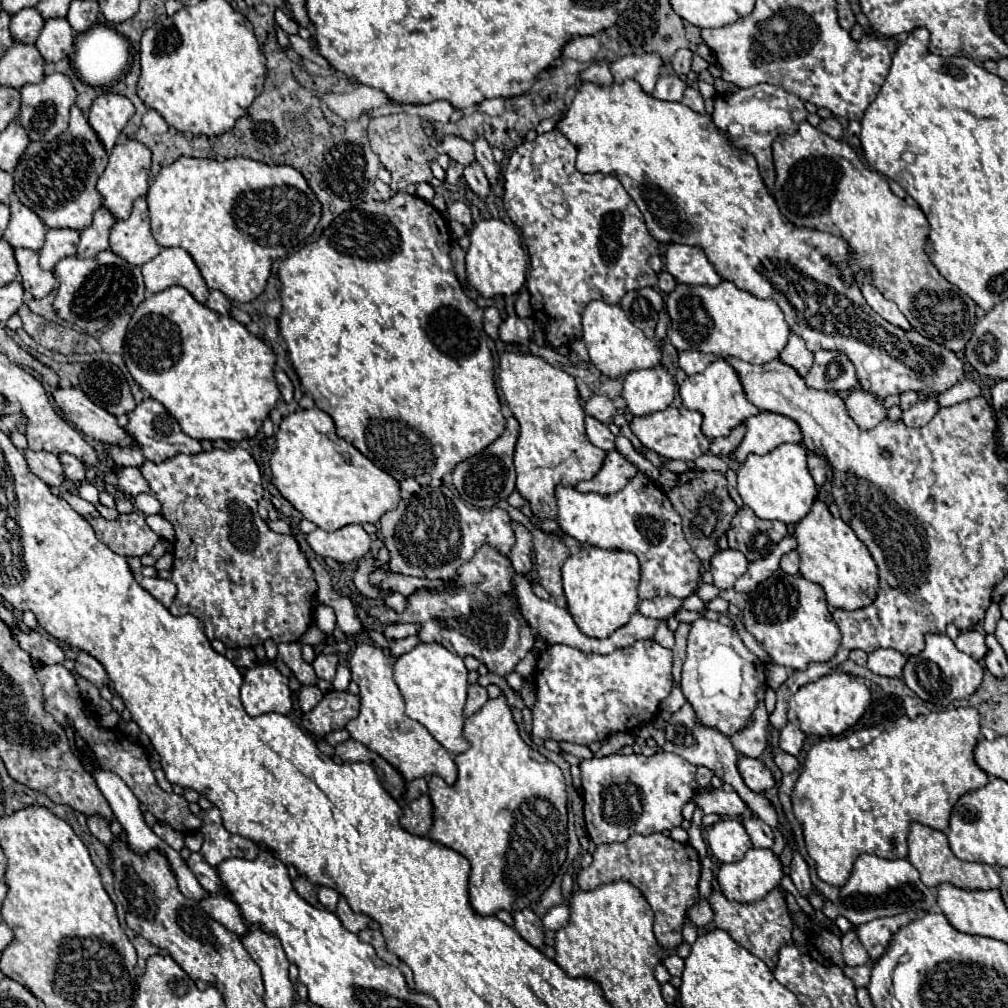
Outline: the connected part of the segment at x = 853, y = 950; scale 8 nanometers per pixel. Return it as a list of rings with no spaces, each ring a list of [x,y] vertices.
[[[849,931],[841,937],[841,943],[843,943],[843,961],[851,967],[855,965],[865,965],[869,963],[869,955],[865,951],[865,947],[861,945],[859,937],[855,931]]]

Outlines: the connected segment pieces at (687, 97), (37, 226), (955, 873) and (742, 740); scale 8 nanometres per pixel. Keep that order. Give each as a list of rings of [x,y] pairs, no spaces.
[[[687,87],[687,89],[685,89],[681,103],[683,103],[683,105],[687,105],[689,109],[697,111],[697,113],[705,113],[703,97],[701,97],[701,95],[699,95],[699,91],[697,91],[697,89],[693,89],[693,87]]]
[[[13,201],[11,205],[11,221],[5,229],[5,239],[13,247],[27,247],[27,249],[41,249],[45,241],[47,227],[39,219],[37,213],[27,209],[23,203]]]
[[[913,823],[911,825],[911,831],[909,831],[909,837],[907,837],[907,843],[909,843],[909,861],[911,865],[919,871],[921,875],[921,881],[935,889],[943,883],[951,883],[959,889],[965,889],[965,891],[977,891],[977,889],[995,889],[1001,885],[1001,879],[999,879],[999,873],[995,867],[991,865],[985,865],[985,863],[967,863],[967,861],[959,861],[953,851],[949,849],[949,843],[947,843],[947,835],[941,833],[941,831],[935,831],[935,829],[929,829],[921,823]]]
[[[759,703],[751,727],[745,727],[739,735],[731,737],[733,747],[745,757],[761,757],[761,753],[767,747],[767,739],[765,739],[767,725],[769,725],[769,715],[765,711],[765,705]]]

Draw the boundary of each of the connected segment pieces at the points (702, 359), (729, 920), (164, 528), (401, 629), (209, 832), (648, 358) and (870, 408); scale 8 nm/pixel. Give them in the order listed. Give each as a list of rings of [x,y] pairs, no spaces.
[[[681,351],[679,353],[679,367],[687,373],[687,375],[695,375],[695,373],[703,373],[703,369],[713,363],[717,357],[709,355],[709,353],[701,353],[701,351]]]
[[[773,889],[759,901],[739,903],[739,901],[729,901],[721,891],[713,891],[709,895],[709,905],[711,905],[715,917],[707,927],[703,927],[703,933],[711,931],[713,927],[727,929],[727,933],[731,933],[731,937],[737,945],[745,947],[749,953],[759,957],[773,971],[779,961],[779,949],[783,945],[791,943],[791,933],[793,933],[793,921],[789,917],[783,893],[779,889]]]
[[[159,513],[157,515],[147,515],[145,521],[159,537],[163,537],[167,541],[173,541],[173,527],[171,527],[171,523],[167,523],[167,519],[163,519],[163,515],[159,515]]]
[[[405,623],[405,625],[387,625],[383,629],[383,635],[387,639],[403,639],[403,637],[415,635],[415,627],[411,627],[411,623]]]
[[[211,807],[207,811],[201,811],[199,817],[203,819],[201,833],[205,837],[205,843],[201,847],[201,855],[205,861],[217,869],[219,863],[225,859],[241,857],[241,859],[255,859],[261,851],[259,845],[255,845],[251,839],[245,839],[241,835],[231,835],[223,823],[221,823],[221,813],[217,807]]]
[[[591,301],[583,313],[583,339],[591,357],[591,363],[609,379],[625,377],[631,371],[651,369],[661,365],[661,349],[653,345],[651,339],[639,331],[619,305],[609,305],[605,301]]]
[[[853,389],[847,395],[845,407],[849,411],[849,417],[857,423],[861,431],[877,427],[887,417],[887,409],[881,405],[881,401],[875,399],[875,395],[867,395],[865,391],[859,389]]]

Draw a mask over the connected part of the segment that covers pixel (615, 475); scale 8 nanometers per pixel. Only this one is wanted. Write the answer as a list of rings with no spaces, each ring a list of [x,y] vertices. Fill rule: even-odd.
[[[609,451],[601,471],[591,481],[581,481],[575,489],[581,493],[599,493],[599,495],[613,495],[621,491],[633,477],[637,469],[627,463],[617,451]]]

